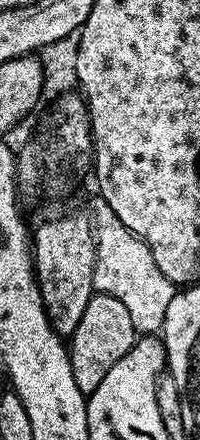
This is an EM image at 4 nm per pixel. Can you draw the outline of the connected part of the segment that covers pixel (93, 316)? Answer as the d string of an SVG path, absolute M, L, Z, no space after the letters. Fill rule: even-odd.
M94 293L88 300L88 308L84 308L84 316L80 324L76 324L76 332L68 340L72 376L76 376L76 388L89 395L100 388L104 376L120 356L124 356L132 349L136 341L136 333L132 326L132 319L128 316L128 309L114 296Z

